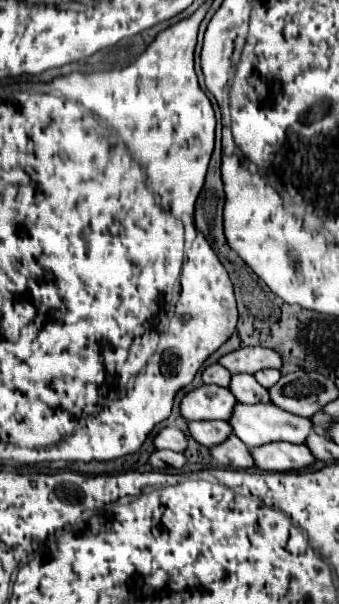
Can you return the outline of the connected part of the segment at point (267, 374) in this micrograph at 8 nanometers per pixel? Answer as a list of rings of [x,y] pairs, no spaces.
[[[261,369],[261,371],[257,371],[253,377],[257,379],[259,385],[263,385],[265,389],[269,389],[269,387],[273,387],[273,385],[279,381],[281,373],[279,373],[279,369]]]

